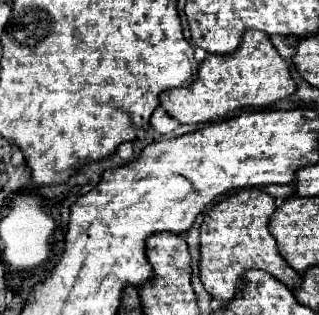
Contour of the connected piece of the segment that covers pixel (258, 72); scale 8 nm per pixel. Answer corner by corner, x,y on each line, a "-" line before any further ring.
249,31
249,33
243,33
241,43
233,53
225,53
225,55
209,53
199,65
197,79
191,85
179,87
179,89
165,89
159,99
161,99
161,107
179,123
209,123
215,117
223,117
237,107
267,107
293,93
295,93
295,83
291,79
289,65
279,57
277,49
273,47
273,43
269,41
265,33

